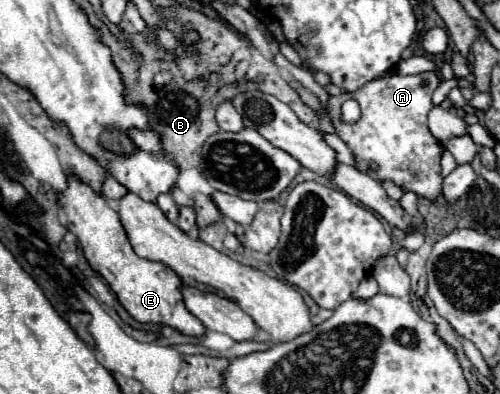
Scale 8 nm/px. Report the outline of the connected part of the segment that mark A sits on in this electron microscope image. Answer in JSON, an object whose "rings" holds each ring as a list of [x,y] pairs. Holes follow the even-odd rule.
{"rings":[[[422,72],[414,76],[392,74],[364,84],[356,92],[330,98],[328,114],[336,126],[336,134],[352,148],[358,160],[358,170],[376,180],[392,180],[404,190],[414,190],[420,196],[434,200],[442,192],[440,156],[444,146],[428,130],[428,112],[432,110],[432,92],[438,88],[440,78],[434,72]],[[356,100],[362,116],[354,124],[342,122],[342,104]],[[376,162],[378,170],[368,170],[368,164]]]}

